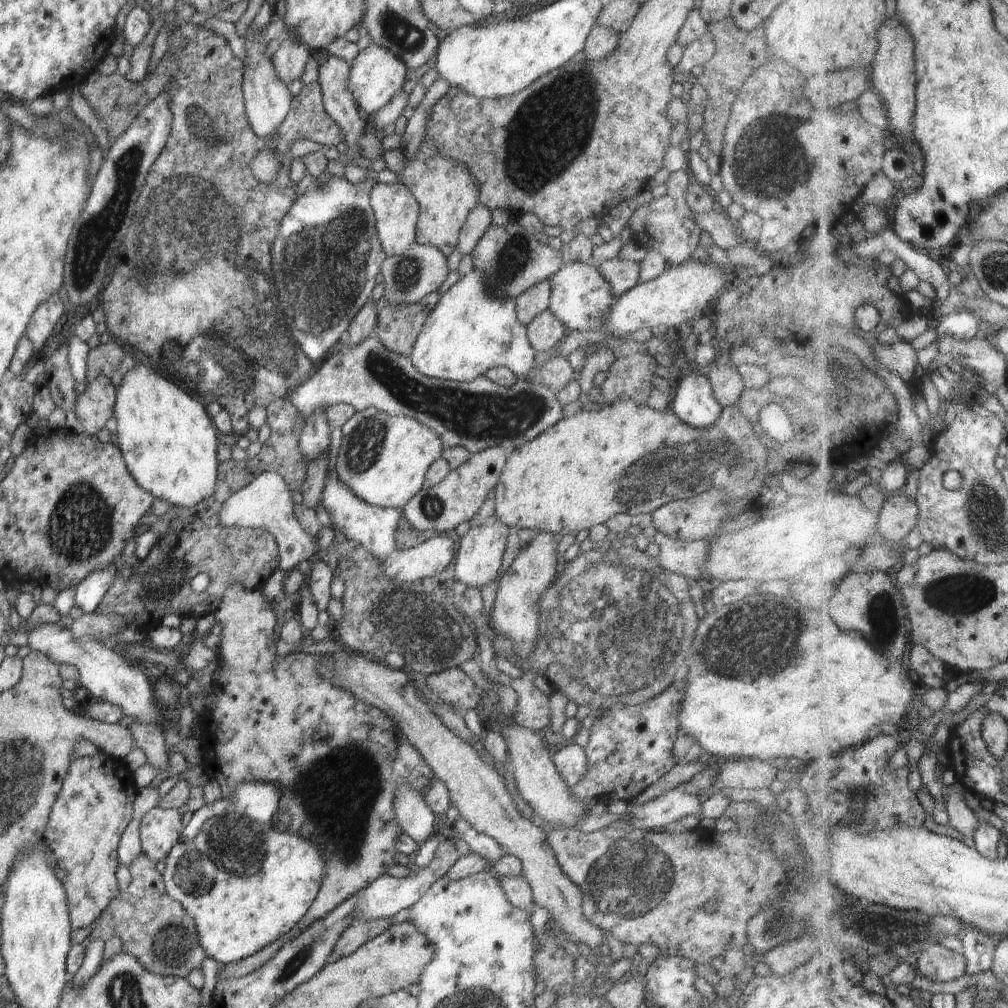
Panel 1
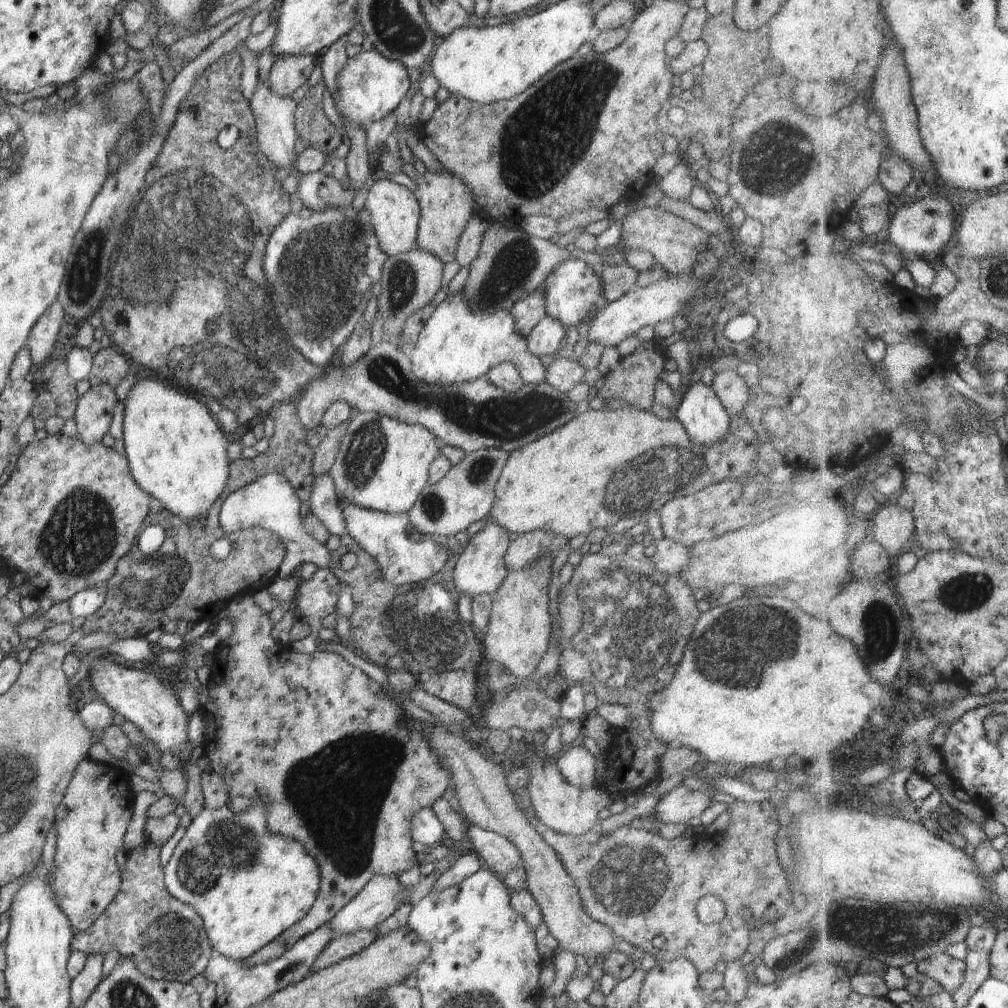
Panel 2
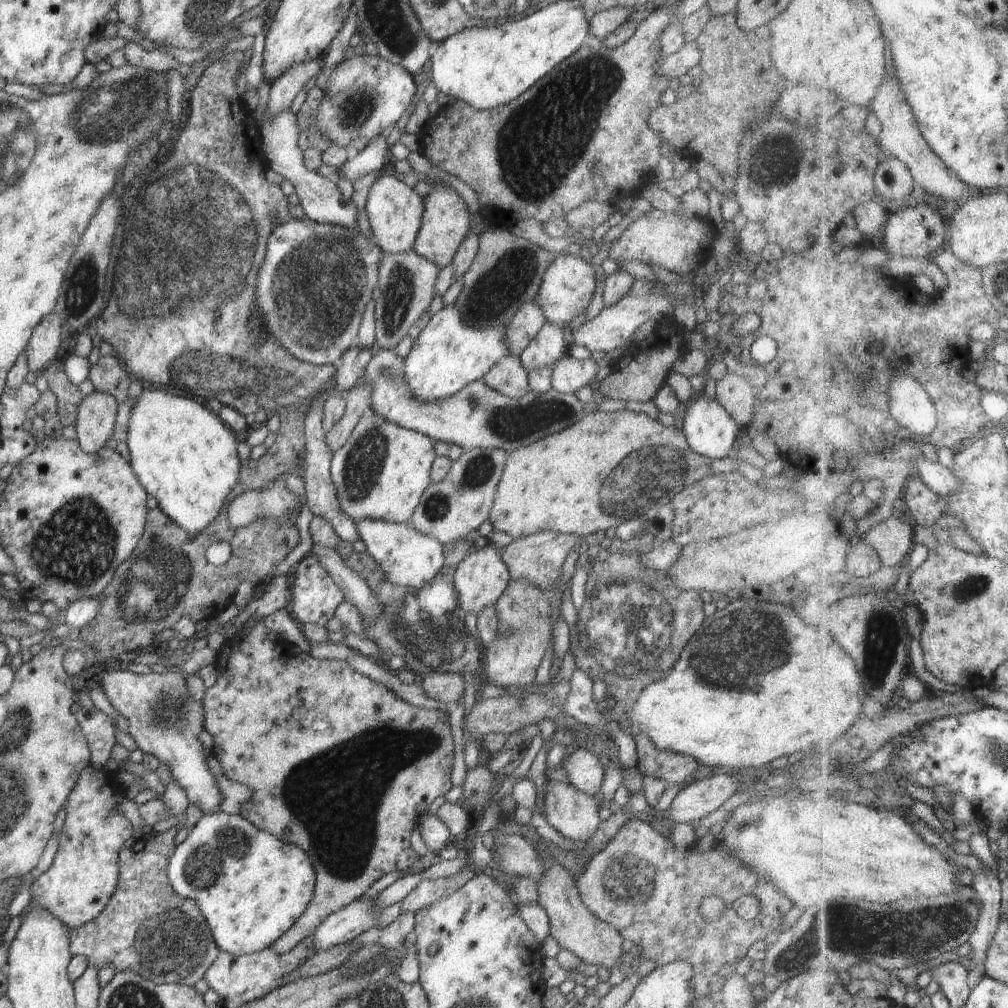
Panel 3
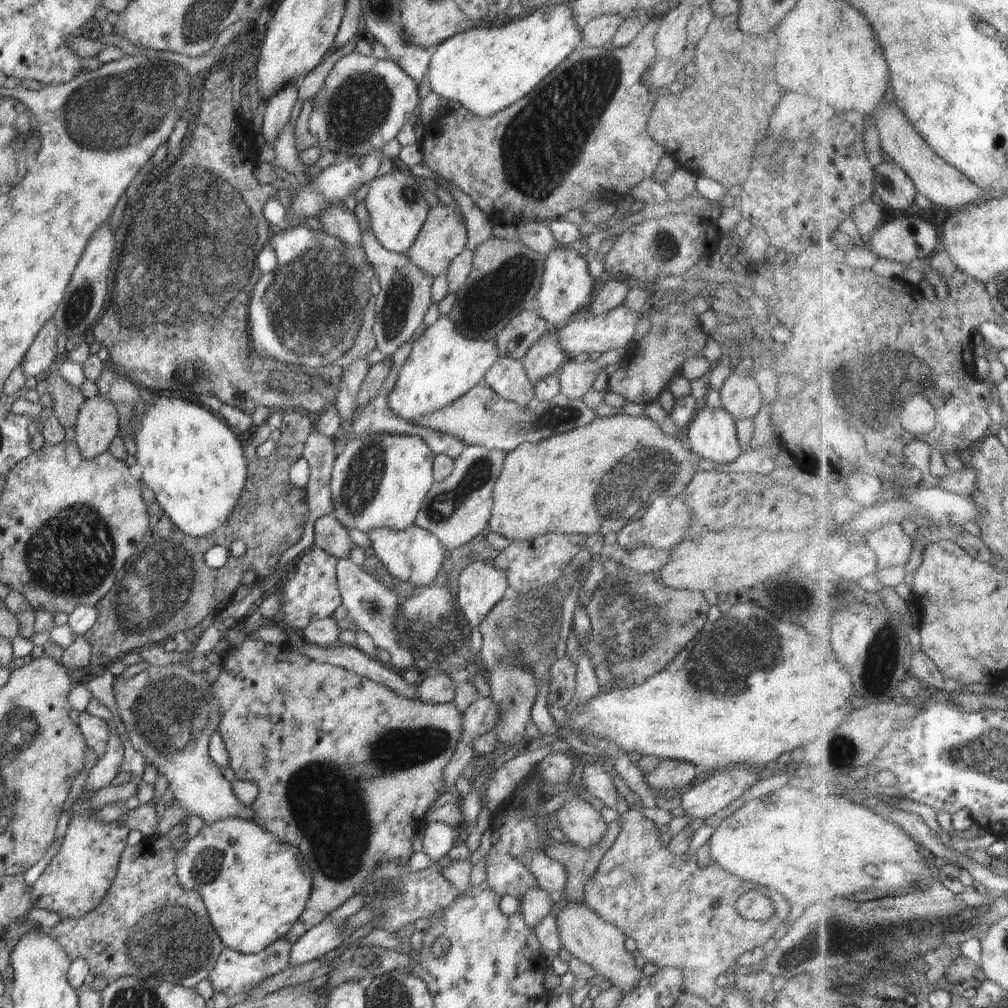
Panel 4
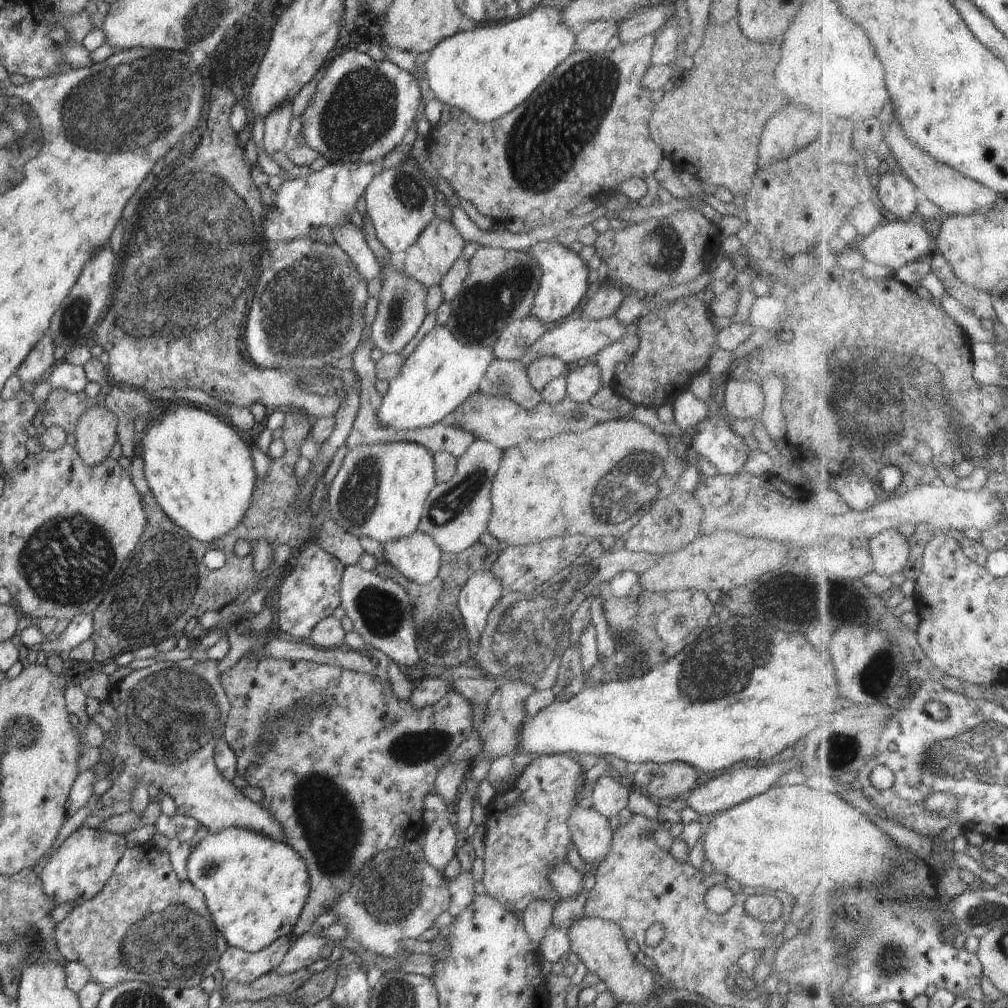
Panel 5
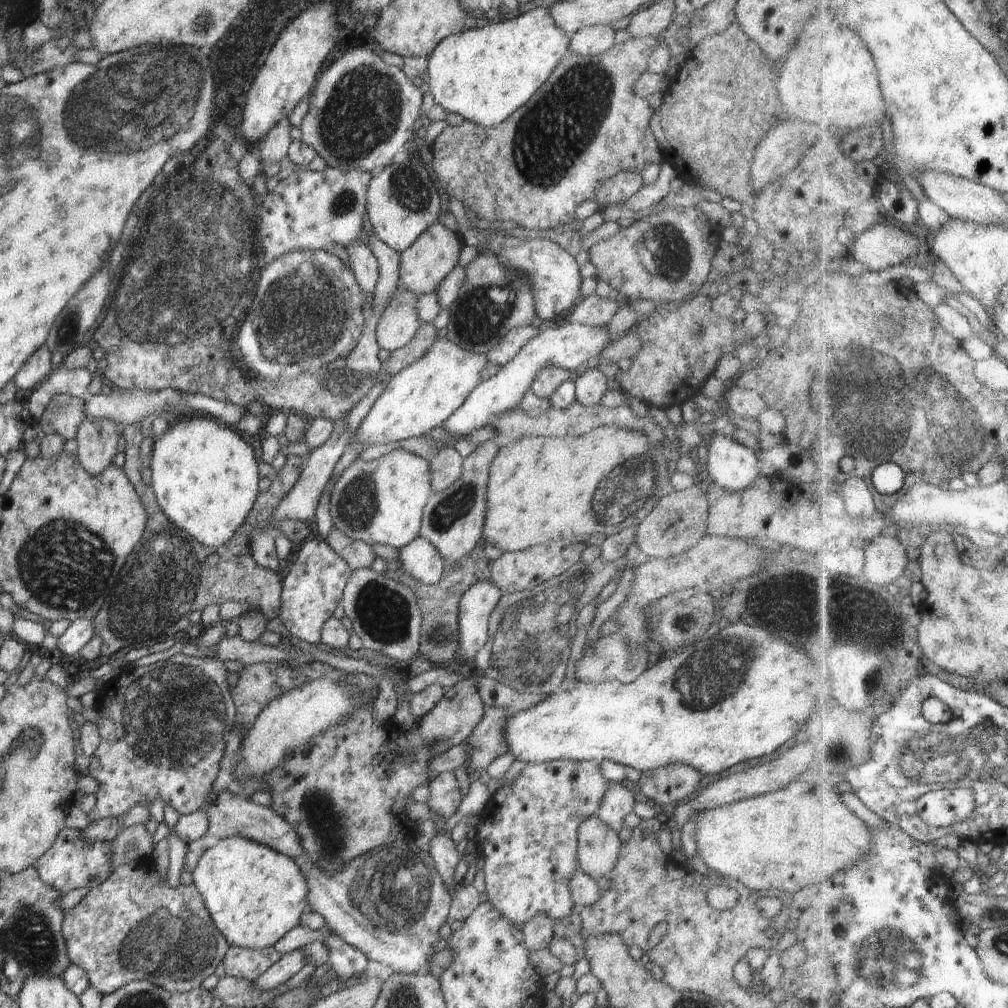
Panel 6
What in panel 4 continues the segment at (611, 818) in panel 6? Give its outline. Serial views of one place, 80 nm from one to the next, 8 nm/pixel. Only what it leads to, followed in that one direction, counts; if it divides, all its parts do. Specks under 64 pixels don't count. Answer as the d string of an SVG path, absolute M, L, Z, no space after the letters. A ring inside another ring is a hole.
M587 761L582 770L582 784L584 784L594 798L602 800L606 807L615 809L617 806L616 787L599 762Z

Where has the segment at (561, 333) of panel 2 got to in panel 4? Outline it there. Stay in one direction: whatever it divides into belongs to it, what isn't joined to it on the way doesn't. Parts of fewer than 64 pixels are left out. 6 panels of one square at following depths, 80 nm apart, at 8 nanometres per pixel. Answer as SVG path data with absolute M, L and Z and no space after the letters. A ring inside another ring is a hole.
M555 329L541 336L523 358L523 367L533 384L546 375L554 375L568 359L559 345Z

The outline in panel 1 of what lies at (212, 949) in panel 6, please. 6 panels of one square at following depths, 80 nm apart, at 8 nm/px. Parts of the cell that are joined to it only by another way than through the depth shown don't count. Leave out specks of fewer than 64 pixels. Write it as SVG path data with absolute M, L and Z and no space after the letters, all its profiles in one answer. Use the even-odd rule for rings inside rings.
M140 854L129 867L132 880L120 894L114 896L108 901L106 910L98 918L96 927L90 932L82 942L82 948L86 948L92 940L100 940L100 942L108 942L110 938L118 938L122 944L122 952L132 954L133 958L139 962L144 970L150 974L162 977L188 978L188 974L192 970L200 970L204 958L210 958L206 954L206 950L200 946L200 936L196 930L196 920L184 910L184 906L180 902L175 902L166 893L163 876L156 868L156 862L152 858L148 858L148 854Z

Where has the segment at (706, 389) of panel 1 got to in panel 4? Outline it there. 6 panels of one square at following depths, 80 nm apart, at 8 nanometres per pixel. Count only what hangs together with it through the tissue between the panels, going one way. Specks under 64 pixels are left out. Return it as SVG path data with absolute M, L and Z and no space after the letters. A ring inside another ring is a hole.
M723 408L698 409L683 433L689 449L700 459L731 464L741 454L735 420Z

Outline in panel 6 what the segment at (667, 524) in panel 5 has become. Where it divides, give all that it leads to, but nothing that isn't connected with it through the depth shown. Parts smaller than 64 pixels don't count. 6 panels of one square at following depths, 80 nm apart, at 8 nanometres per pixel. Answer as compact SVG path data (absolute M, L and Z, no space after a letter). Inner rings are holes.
M701 485L681 491L670 489L660 496L658 504L637 524L633 542L639 548L641 557L667 559L682 554L686 549L696 546L696 543L706 534L708 501Z

